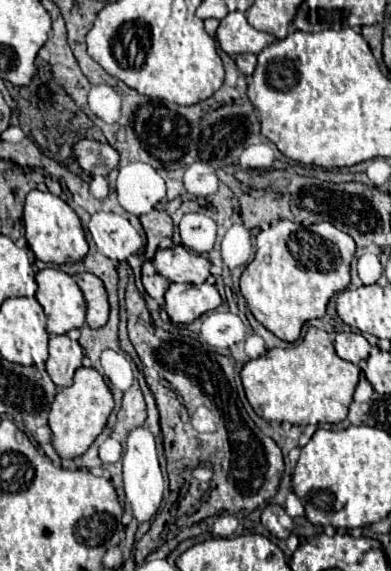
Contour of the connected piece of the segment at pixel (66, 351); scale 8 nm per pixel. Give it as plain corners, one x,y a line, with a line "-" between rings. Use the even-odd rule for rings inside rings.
67,335
49,337
49,359
47,373
57,387
69,387
73,373
81,367
83,351

